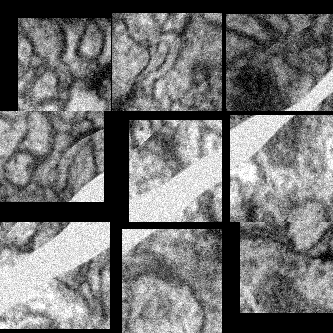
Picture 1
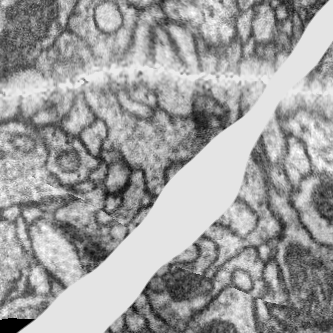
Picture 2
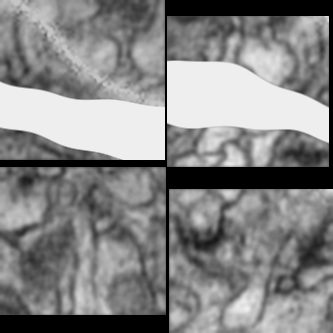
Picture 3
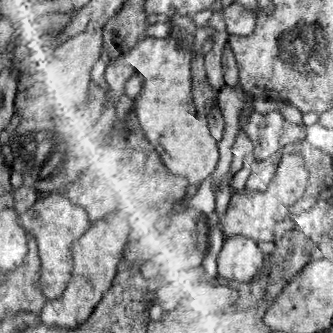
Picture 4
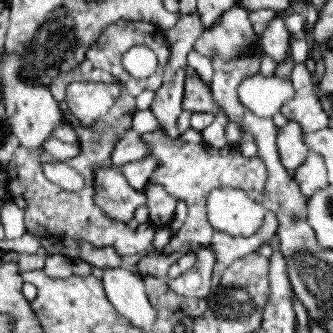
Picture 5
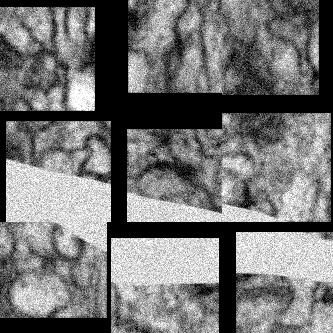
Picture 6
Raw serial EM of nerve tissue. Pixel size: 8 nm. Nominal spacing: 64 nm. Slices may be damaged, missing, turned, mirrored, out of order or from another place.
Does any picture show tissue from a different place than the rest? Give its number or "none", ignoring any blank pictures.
4

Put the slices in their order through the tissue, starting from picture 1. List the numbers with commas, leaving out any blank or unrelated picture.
1, 6, 3, 5, 2

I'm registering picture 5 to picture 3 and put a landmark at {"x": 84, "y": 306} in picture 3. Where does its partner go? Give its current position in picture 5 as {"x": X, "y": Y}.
{"x": 279, "y": 316}

